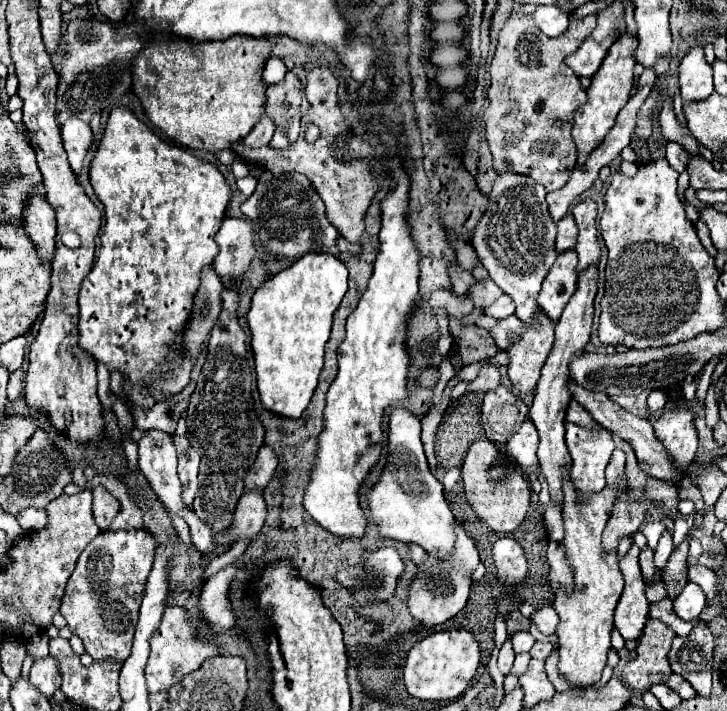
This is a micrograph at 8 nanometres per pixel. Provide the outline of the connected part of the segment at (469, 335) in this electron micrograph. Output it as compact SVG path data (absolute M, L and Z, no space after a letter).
M462 324L462 340L456 342L454 348L460 352L464 364L486 360L500 352L492 334L474 324Z

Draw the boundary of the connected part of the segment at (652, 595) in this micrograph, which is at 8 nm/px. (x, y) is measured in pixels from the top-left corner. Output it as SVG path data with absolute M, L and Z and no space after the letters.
M660 572L660 580L656 580L656 584L646 584L646 598L650 602L660 602L666 598L666 584L662 580L662 572Z

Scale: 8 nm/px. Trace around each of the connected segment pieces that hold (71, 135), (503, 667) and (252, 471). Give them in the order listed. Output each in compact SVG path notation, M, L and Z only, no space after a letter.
M68 120L68 124L62 126L62 140L72 172L78 176L82 172L86 152L92 144L92 130L82 120Z
M506 640L498 654L498 668L500 668L500 672L510 672L512 664L514 664L514 650L512 650L510 640Z
M262 446L256 462L244 474L244 490L246 492L264 490L266 484L270 482L272 474L274 474L274 468L276 468L276 454L272 452L272 448Z

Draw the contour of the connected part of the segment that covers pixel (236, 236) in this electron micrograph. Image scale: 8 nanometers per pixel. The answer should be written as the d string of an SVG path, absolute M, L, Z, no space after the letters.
M228 216L216 234L216 242L220 252L214 260L214 270L224 278L224 282L240 284L256 254L252 224L248 220Z

